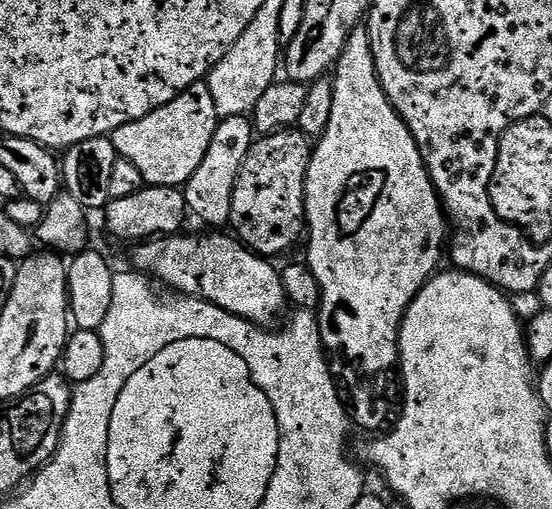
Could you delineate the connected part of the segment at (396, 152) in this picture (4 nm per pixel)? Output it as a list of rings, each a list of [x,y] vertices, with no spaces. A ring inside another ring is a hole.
[[[358,25],[354,30],[351,31],[350,37],[347,39],[346,45],[343,47],[342,53],[339,55],[339,59],[336,62],[335,67],[332,71],[332,88],[334,89],[334,100],[333,100],[333,112],[330,113],[330,124],[328,124],[326,133],[321,135],[320,139],[317,140],[315,147],[313,148],[312,157],[308,163],[306,177],[306,185],[304,186],[304,217],[306,220],[306,243],[308,239],[308,256],[306,256],[306,262],[309,269],[314,273],[314,277],[318,277],[318,285],[320,286],[320,306],[318,308],[318,318],[320,320],[320,340],[324,342],[325,348],[329,352],[337,351],[338,354],[344,355],[344,379],[346,382],[352,386],[352,391],[357,395],[357,399],[350,403],[350,419],[353,424],[356,423],[364,431],[376,431],[372,433],[380,433],[385,430],[393,422],[394,411],[392,415],[392,403],[388,399],[383,399],[380,395],[368,395],[368,390],[371,389],[372,383],[371,379],[375,377],[379,371],[388,371],[397,366],[398,360],[400,358],[400,323],[404,320],[404,313],[407,311],[408,307],[414,301],[414,297],[417,293],[424,288],[428,283],[429,279],[433,275],[437,274],[438,268],[436,267],[440,263],[440,254],[445,254],[446,251],[446,212],[441,204],[440,196],[436,193],[436,187],[432,184],[432,179],[428,176],[428,170],[425,167],[425,163],[422,161],[421,151],[418,149],[417,142],[414,141],[413,134],[410,133],[409,127],[405,125],[405,122],[402,121],[400,114],[396,111],[396,107],[393,106],[392,102],[386,97],[385,91],[382,89],[380,78],[377,75],[376,62],[373,57],[373,49],[370,45],[369,33],[367,26]]]

